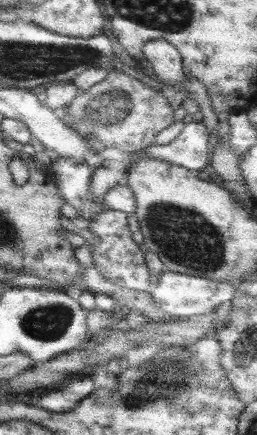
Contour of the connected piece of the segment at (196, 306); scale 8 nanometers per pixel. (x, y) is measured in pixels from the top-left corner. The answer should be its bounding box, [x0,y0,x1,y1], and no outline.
[149,270,233,317]

